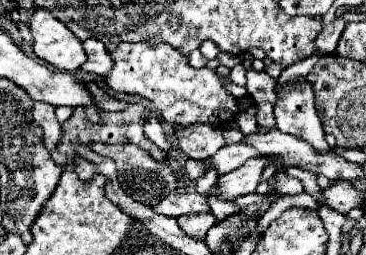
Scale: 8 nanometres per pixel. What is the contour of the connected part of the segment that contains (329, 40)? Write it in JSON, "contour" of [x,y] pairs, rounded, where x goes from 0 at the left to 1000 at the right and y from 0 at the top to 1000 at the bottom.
{"contour":[[[918,71],[907,94],[896,94],[869,141],[863,141],[863,165],[858,165],[858,204],[874,204],[885,220],[896,212],[913,212],[918,204],[918,173],[929,157],[929,133],[940,118],[945,86],[934,71]]]}

